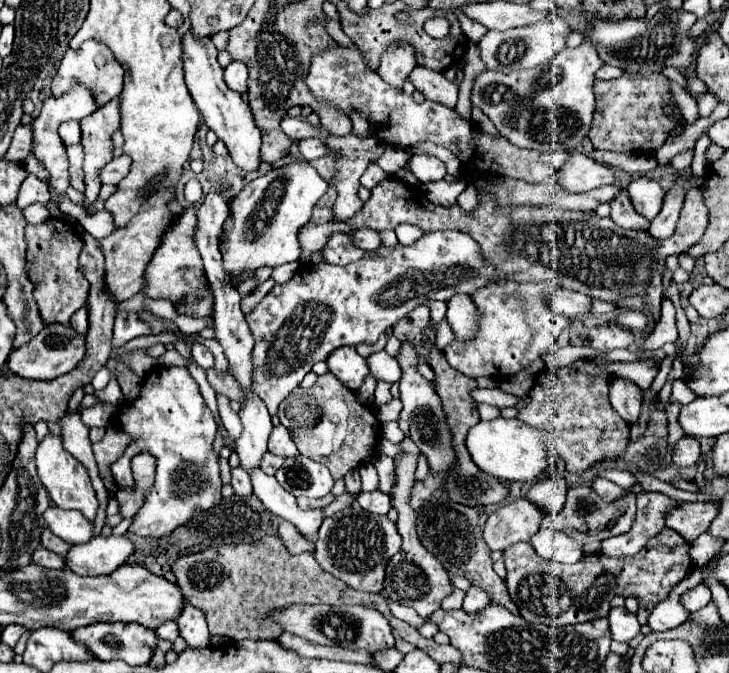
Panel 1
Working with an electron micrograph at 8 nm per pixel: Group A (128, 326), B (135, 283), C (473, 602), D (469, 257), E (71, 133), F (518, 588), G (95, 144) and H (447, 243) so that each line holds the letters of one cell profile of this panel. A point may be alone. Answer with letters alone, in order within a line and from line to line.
A
B
C
D H
E
F
G

